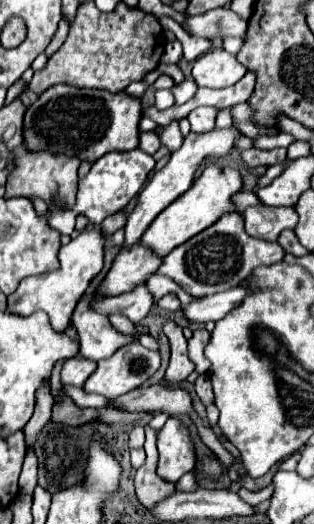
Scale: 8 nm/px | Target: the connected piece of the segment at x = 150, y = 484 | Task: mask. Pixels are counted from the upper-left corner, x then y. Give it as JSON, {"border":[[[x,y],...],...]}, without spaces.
{"border":[[[145,426],[145,454],[147,460],[145,464],[135,472],[135,492],[136,496],[147,508],[155,508],[161,500],[165,500],[167,496],[175,494],[175,484],[163,480],[157,474],[157,460],[159,460],[159,452],[157,452],[157,430],[153,430],[151,426]]]}

